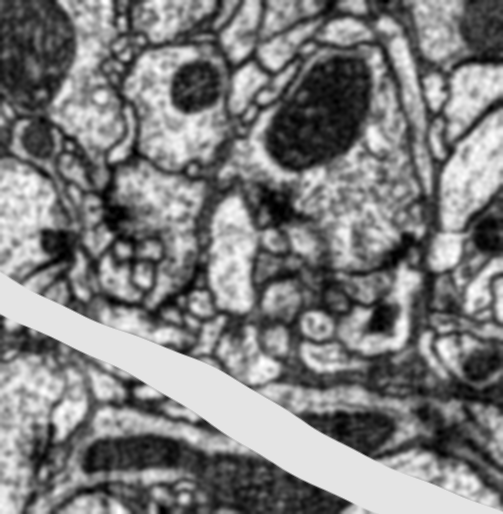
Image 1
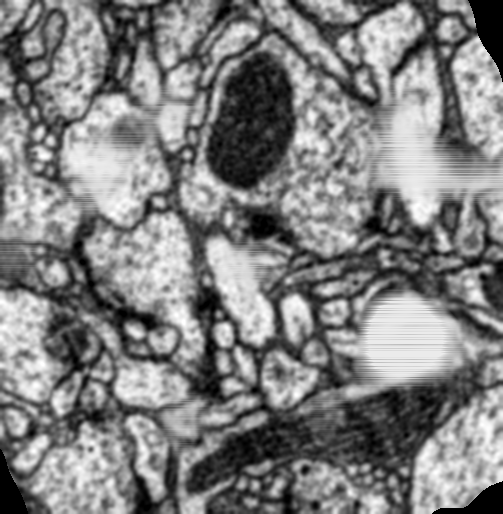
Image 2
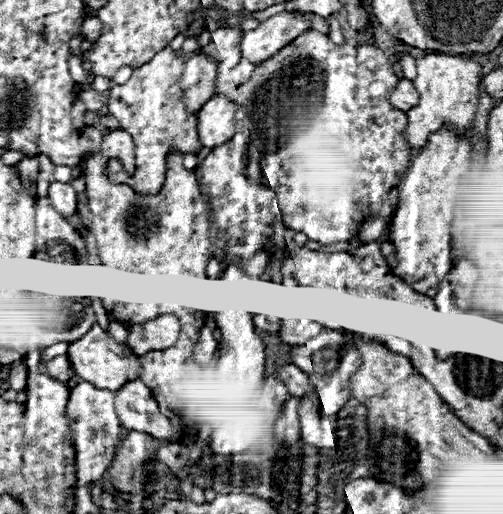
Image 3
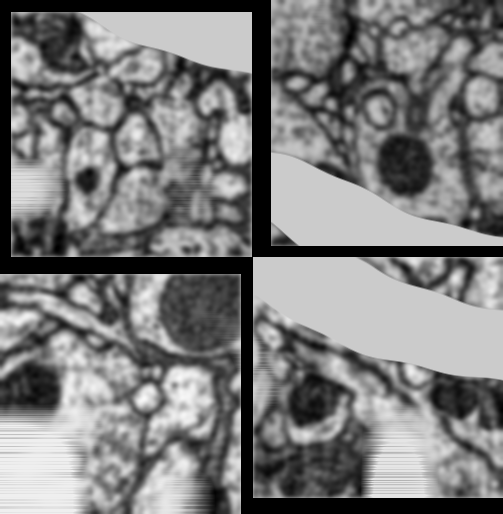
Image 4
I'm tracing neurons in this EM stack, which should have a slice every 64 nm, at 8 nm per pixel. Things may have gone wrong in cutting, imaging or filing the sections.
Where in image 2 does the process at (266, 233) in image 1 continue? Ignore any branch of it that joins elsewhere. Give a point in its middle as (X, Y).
(267, 259)

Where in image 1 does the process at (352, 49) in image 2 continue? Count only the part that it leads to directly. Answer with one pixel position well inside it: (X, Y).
(436, 94)

